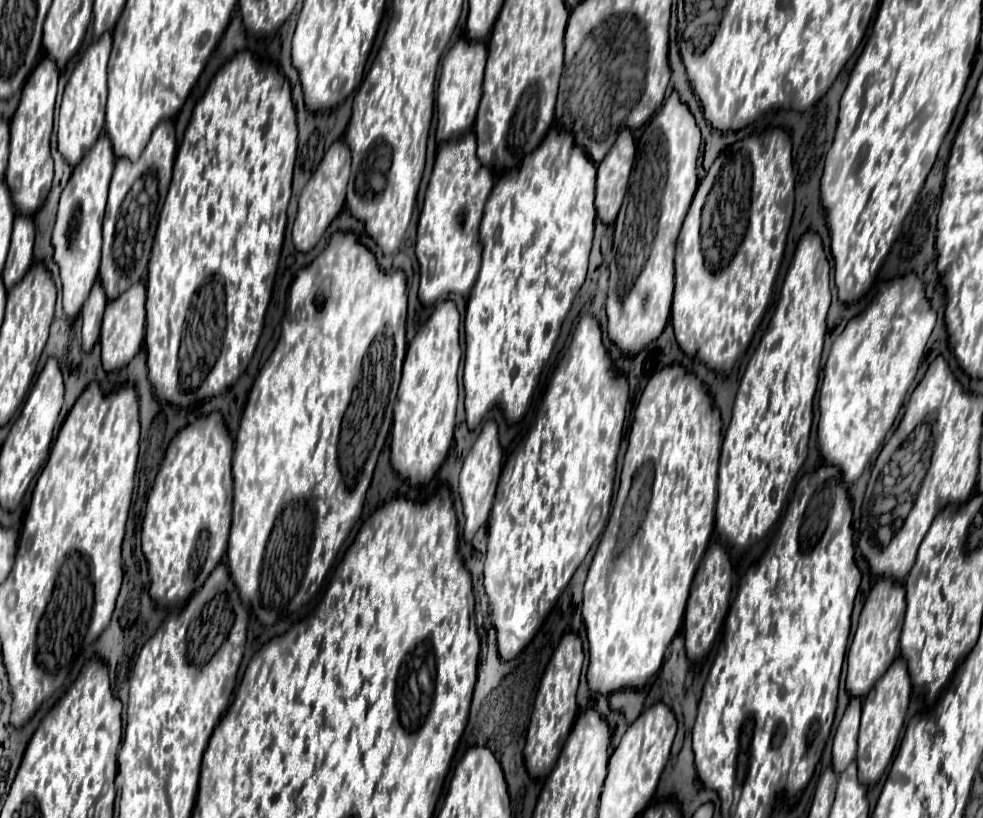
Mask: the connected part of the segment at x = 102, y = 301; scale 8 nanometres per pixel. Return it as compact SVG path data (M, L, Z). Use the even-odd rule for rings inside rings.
M96 279L96 283L90 289L88 299L82 305L82 349L90 351L92 345L98 341L100 337L100 323L102 323L102 313L106 307L106 295L102 289L100 279Z

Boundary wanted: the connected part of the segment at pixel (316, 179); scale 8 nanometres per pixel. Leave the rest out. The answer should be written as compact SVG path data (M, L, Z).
M338 139L328 147L328 151L324 153L314 175L308 179L308 183L304 185L304 189L300 193L298 215L296 215L294 229L292 229L292 241L298 251L302 251L302 253L310 251L316 245L316 241L320 239L320 235L326 231L330 221L344 209L348 177L350 177L350 147L342 139Z

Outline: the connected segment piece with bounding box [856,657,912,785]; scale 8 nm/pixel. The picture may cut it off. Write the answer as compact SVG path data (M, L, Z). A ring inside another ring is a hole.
M902 657L894 659L888 671L876 681L870 693L864 697L862 703L862 719L860 719L860 735L858 735L858 779L864 785L874 785L882 773L886 771L888 763L892 761L900 729L904 725L908 701L910 701L910 675L906 669L906 661Z

